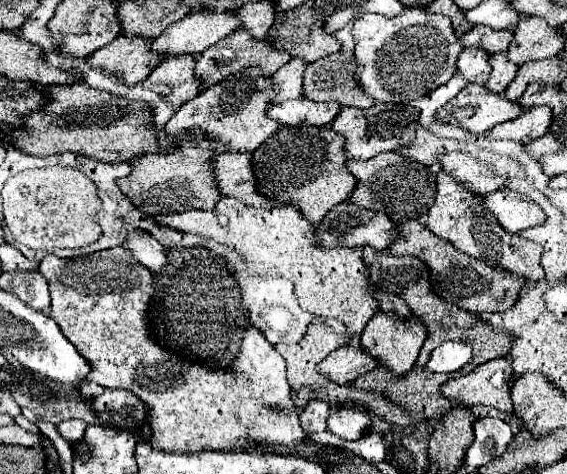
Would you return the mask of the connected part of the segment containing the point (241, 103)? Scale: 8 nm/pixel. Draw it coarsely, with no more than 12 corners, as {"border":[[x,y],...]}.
{"border":[[261,68],[203,88],[165,124],[199,126],[227,150],[255,150],[279,130],[279,88]]}

